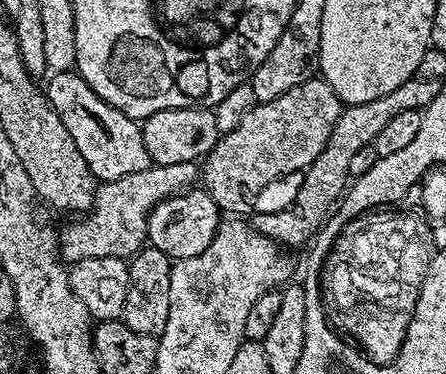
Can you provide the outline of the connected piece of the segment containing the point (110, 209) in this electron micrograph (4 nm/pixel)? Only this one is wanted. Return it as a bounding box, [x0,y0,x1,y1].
[58,164,201,265]

